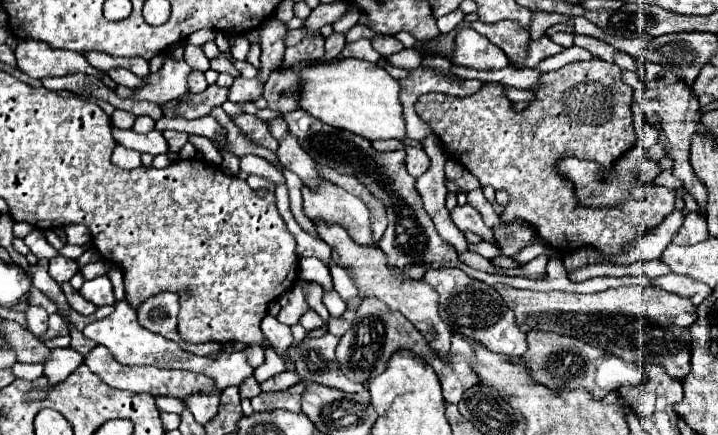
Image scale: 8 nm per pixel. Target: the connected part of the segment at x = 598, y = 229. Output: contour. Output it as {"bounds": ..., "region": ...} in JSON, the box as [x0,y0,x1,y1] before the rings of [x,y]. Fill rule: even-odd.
{"bounds":[416,59,676,253],"region":[[[602,59],[576,61],[564,65],[558,71],[542,75],[542,87],[538,89],[538,99],[522,113],[514,113],[512,103],[506,99],[498,83],[484,83],[478,93],[470,97],[452,97],[444,93],[426,93],[416,101],[416,113],[434,129],[440,137],[448,157],[460,161],[474,177],[478,177],[482,187],[492,185],[496,191],[504,189],[508,193],[508,203],[502,207],[502,221],[524,221],[536,229],[538,237],[558,253],[568,253],[584,245],[596,247],[604,253],[614,253],[622,245],[634,241],[640,231],[656,227],[662,219],[674,211],[676,193],[664,187],[640,185],[632,191],[630,201],[620,207],[578,207],[574,201],[574,185],[560,179],[554,173],[554,163],[564,153],[578,159],[590,159],[610,169],[616,159],[634,149],[636,129],[632,119],[632,95],[634,89],[622,81],[622,69],[616,63],[606,63]]]}

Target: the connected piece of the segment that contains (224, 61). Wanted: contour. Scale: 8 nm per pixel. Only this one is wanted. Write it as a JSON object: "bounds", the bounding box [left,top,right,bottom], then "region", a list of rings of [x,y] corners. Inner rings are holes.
{"bounds":[210,51,238,77],"region":[[[232,51],[220,53],[216,59],[212,59],[212,61],[210,61],[210,69],[218,71],[218,73],[230,73],[232,77],[238,77],[238,69],[234,67],[234,57],[232,57]]]}

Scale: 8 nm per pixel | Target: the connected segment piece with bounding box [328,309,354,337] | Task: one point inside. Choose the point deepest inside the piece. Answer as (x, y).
(338, 327)

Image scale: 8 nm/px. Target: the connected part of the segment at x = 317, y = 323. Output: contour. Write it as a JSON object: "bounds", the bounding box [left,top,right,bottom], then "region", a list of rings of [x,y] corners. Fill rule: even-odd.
{"bounds":[300,309,322,331],"region":[[[308,309],[308,311],[300,317],[300,325],[302,325],[306,331],[310,331],[310,329],[318,329],[318,327],[322,327],[322,319],[318,317],[316,311]]]}

